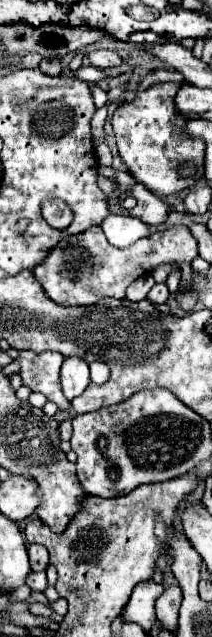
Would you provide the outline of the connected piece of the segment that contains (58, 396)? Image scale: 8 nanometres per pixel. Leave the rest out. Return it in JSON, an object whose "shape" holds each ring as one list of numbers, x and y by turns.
{"shape":[[21,352,19,364,21,364,21,378,23,384,29,386,33,392,41,392,47,396,47,400,55,402,59,410,69,408,69,400,61,392,59,384,59,370,65,356,59,352]]}

